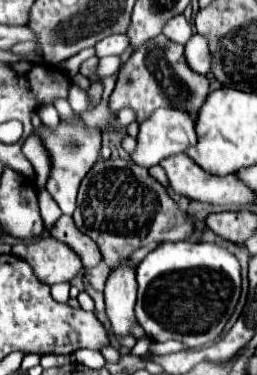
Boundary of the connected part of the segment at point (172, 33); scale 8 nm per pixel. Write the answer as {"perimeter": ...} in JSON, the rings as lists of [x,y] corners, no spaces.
{"perimeter":[[[175,16],[173,20],[169,20],[169,24],[165,24],[163,34],[165,34],[171,42],[177,42],[177,44],[185,46],[187,40],[191,38],[193,30],[191,30],[191,24],[185,20],[185,16]]]}

